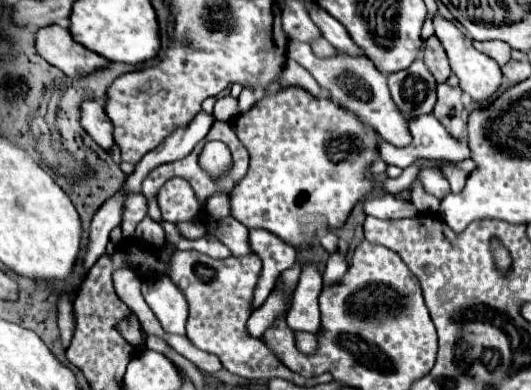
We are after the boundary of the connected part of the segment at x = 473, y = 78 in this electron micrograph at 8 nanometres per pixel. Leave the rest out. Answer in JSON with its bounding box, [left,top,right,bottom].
[433,16,503,104]

